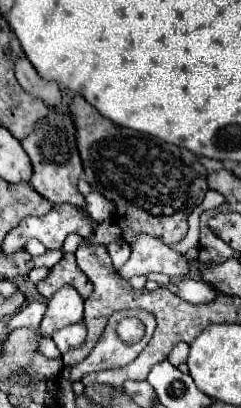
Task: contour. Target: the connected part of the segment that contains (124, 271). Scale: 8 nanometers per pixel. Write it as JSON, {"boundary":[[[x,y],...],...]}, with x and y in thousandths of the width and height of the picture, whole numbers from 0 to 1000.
{"boundary":[[[581,574],[556,578],[539,593],[539,637],[490,662],[490,672],[515,686],[539,686],[548,676],[573,672],[614,672],[614,667],[672,667],[705,681],[747,681],[780,672],[780,637],[763,623],[739,623],[705,613],[672,588]]]}

